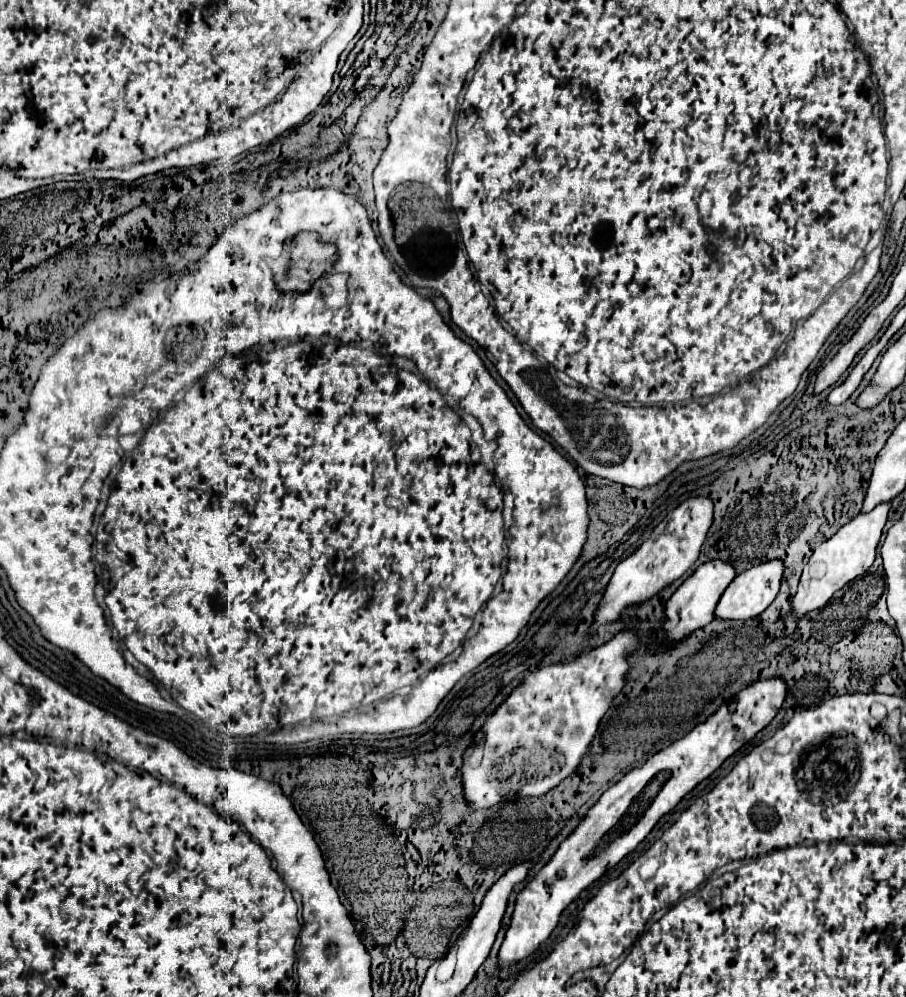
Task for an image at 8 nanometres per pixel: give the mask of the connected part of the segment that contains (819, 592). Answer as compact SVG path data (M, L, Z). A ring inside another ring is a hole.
M882 502L872 512L858 514L852 522L842 526L830 540L826 540L824 544L820 544L814 550L812 558L804 566L804 572L802 572L802 578L798 584L798 592L792 602L792 612L796 616L822 608L836 590L840 590L842 586L846 586L848 582L852 582L856 576L864 574L872 566L882 528L888 520L888 512L890 512L890 502Z

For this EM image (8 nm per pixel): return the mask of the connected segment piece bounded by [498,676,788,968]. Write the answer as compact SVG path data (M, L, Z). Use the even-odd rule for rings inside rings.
M778 676L752 682L730 702L722 704L712 716L694 726L686 736L662 748L640 768L630 770L612 784L586 812L574 832L562 840L556 854L532 880L526 880L524 888L516 894L512 922L498 954L500 966L504 968L532 954L552 934L562 910L586 886L598 880L606 868L618 864L626 854L630 854L650 834L654 824L684 798L684 794L708 778L728 756L772 722L776 712L782 708L786 694L788 686Z

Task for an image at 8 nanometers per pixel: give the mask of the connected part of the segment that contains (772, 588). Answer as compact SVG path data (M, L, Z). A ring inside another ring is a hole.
M772 560L772 562L754 566L742 574L738 574L730 582L730 586L724 590L724 594L716 606L714 618L718 618L718 620L750 620L750 618L756 618L776 598L778 588L780 588L780 578L782 578L782 562L780 560Z

